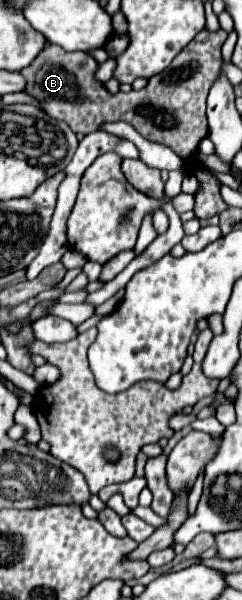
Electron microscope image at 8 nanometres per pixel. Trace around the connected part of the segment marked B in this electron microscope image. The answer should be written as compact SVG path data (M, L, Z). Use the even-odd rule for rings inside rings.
M201 30L199 36L193 38L179 52L179 56L175 56L167 70L155 74L143 90L131 90L127 94L111 94L105 84L95 78L99 64L87 52L65 52L63 48L49 44L21 72L21 76L27 80L25 94L33 96L41 110L45 110L49 116L65 120L71 130L75 130L75 134L89 134L99 130L105 122L123 120L131 124L141 136L173 148L185 162L189 162L187 166L193 166L197 146L207 136L207 92L219 78L219 64L223 62L221 46L225 38L225 30ZM181 92L187 98L181 100Z

